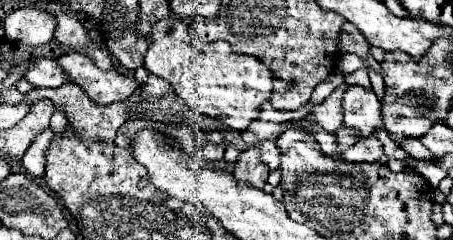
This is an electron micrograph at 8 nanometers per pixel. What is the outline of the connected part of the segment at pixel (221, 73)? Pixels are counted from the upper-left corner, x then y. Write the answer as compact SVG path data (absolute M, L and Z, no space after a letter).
M161 20L161 24L153 28L149 40L151 46L145 54L145 68L151 74L171 82L175 94L192 111L221 120L237 132L245 132L253 120L259 119L261 104L271 100L273 78L271 70L261 60L233 54L227 42L205 44L205 48L197 52L191 44L187 20Z

